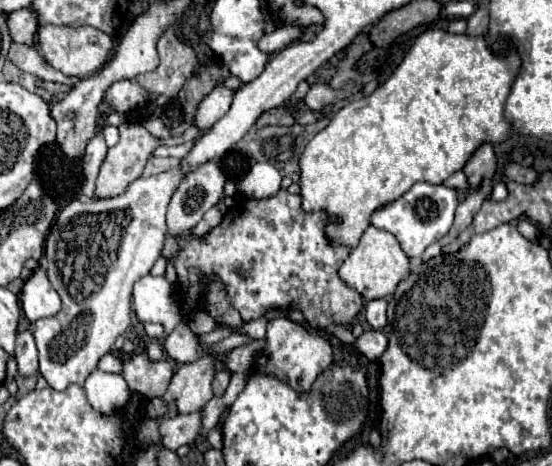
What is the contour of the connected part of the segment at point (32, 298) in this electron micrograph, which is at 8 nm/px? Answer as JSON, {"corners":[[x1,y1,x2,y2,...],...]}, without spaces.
{"corners":[[38,268,30,276,30,280,26,280,20,300,22,300,22,310,30,322,36,322,46,316,56,316,62,308,60,296,50,286,50,280,44,268]]}

